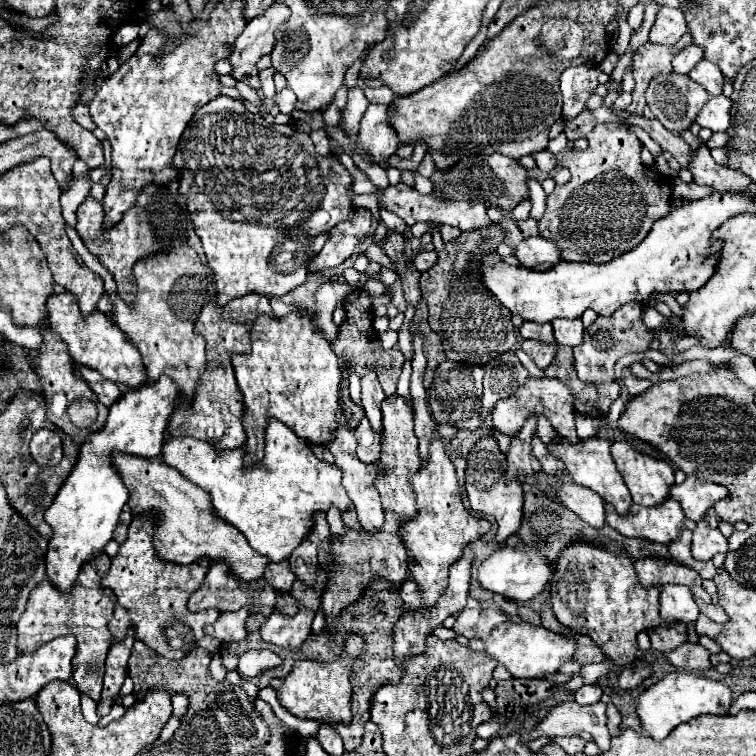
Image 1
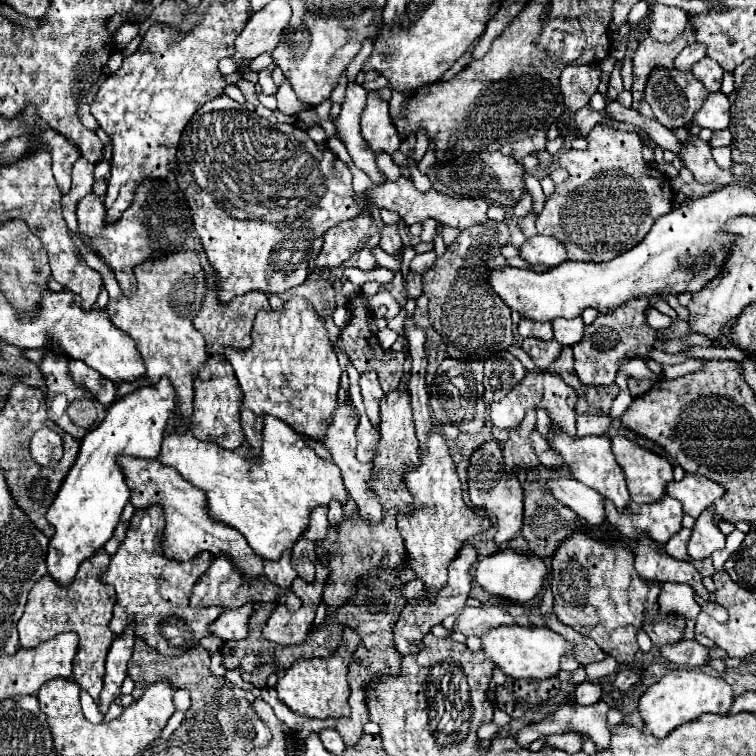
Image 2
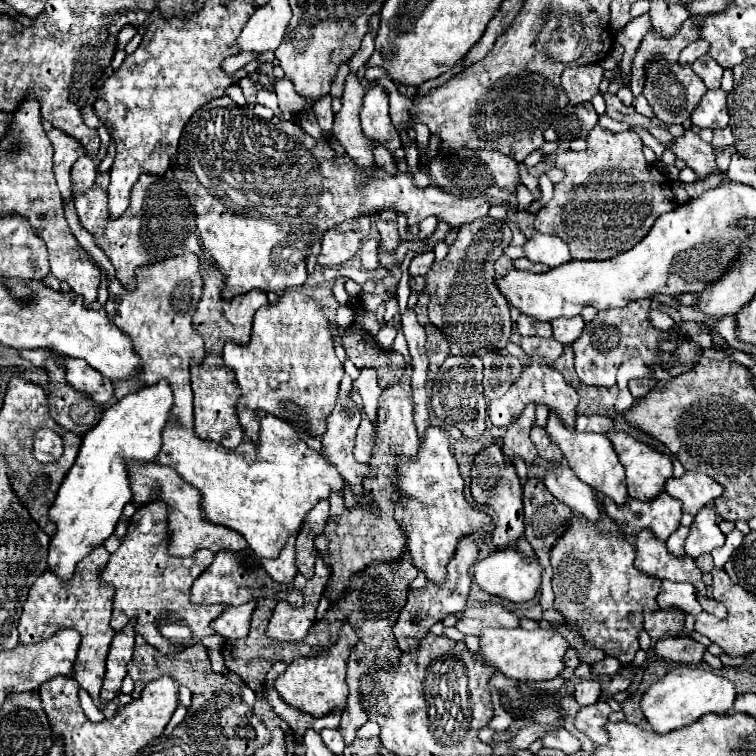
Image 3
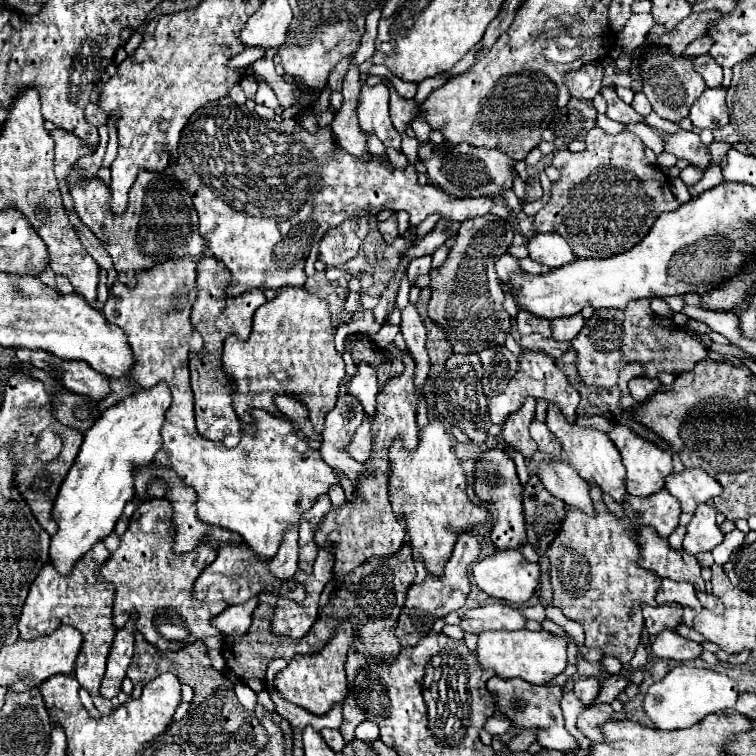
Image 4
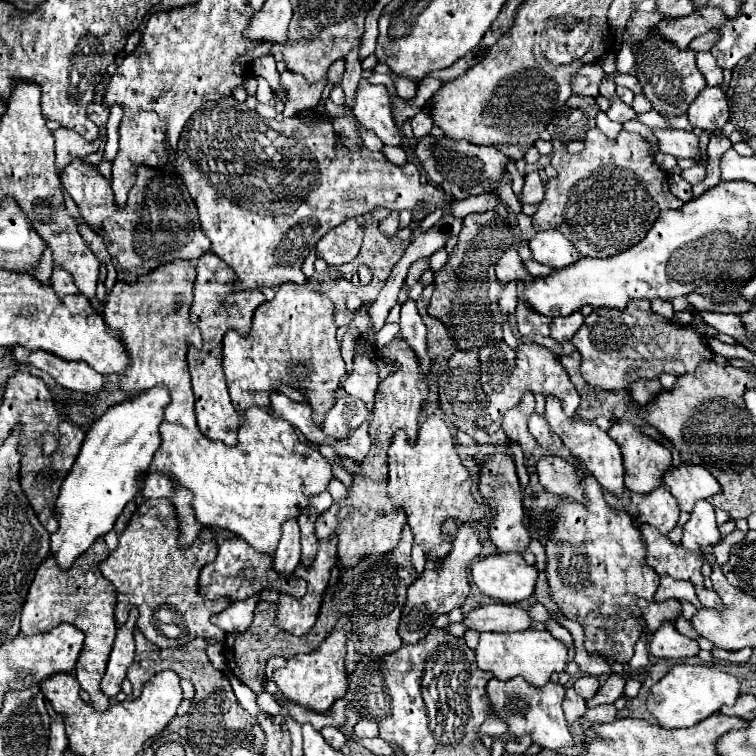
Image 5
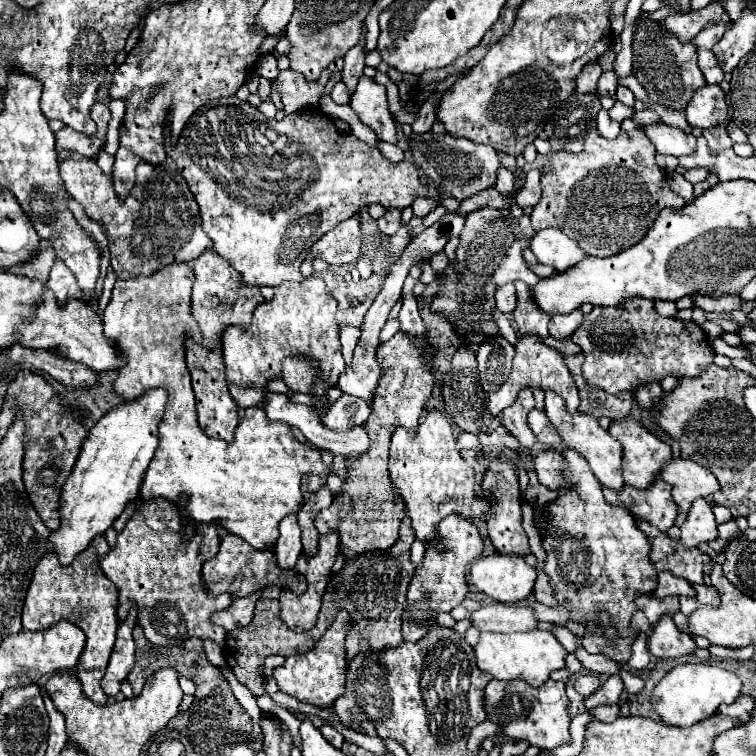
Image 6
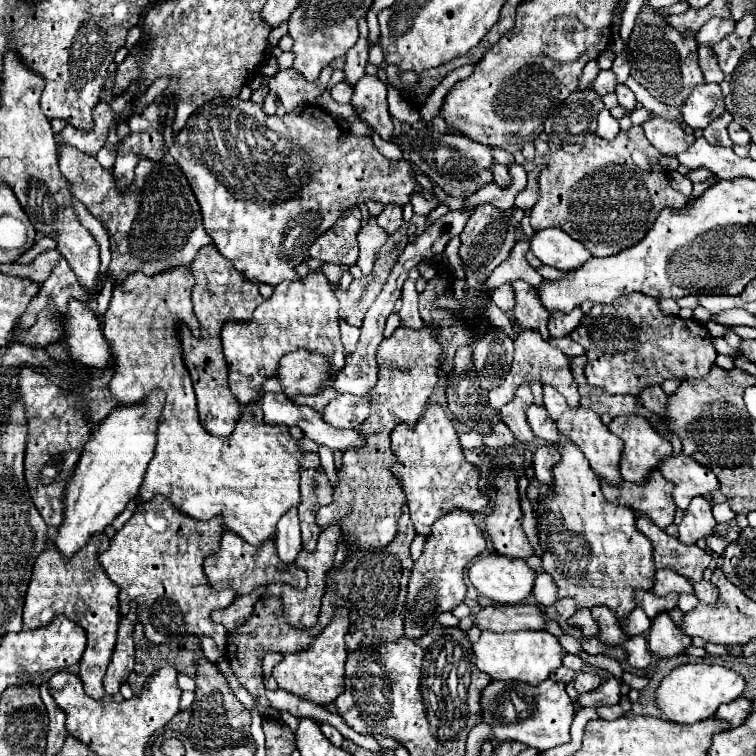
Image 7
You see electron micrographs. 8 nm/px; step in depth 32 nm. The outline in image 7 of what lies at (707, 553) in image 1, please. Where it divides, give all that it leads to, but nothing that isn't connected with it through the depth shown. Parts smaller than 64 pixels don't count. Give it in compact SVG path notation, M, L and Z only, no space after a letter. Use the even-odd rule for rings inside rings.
M696 496L688 510L684 510L684 518L678 526L678 540L682 544L694 544L698 538L706 538L714 532L714 516L712 504L704 496Z

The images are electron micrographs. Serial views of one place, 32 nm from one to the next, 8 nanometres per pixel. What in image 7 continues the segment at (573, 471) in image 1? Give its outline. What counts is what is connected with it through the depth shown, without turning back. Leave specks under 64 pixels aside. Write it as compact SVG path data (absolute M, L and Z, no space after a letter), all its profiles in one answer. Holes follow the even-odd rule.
M544 384L544 406L550 414L550 418L556 422L560 434L566 434L588 458L590 468L604 480L608 480L610 484L618 484L622 480L620 476L620 452L622 452L622 444L620 438L608 430L608 426L600 420L600 416L592 410L592 408L584 408L584 406L576 406L576 408L568 408L564 396L560 396L560 392L556 392L556 388L552 388L550 384Z

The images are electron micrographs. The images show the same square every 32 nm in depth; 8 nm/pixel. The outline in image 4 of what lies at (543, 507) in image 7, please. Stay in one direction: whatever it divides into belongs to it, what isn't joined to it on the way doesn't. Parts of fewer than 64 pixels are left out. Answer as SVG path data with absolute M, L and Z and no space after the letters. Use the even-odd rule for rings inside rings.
M588 484L588 488L592 492L592 504L596 504L596 516L588 516L580 512L580 508L568 508L568 516L564 516L556 540L552 540L546 550L554 592L552 604L558 606L566 618L582 624L588 650L598 648L604 656L614 656L622 664L628 664L644 630L640 604L656 604L654 596L660 588L660 578L638 566L638 534L628 528L628 520L620 520L608 512L596 484Z

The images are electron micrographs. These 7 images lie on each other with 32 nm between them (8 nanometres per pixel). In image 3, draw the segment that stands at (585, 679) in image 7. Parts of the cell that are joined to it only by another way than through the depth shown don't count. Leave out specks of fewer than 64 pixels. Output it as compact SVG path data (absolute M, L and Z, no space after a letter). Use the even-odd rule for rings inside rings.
M596 678L590 680L580 680L574 686L574 698L582 704L582 706L590 706L598 700L600 696L600 682Z

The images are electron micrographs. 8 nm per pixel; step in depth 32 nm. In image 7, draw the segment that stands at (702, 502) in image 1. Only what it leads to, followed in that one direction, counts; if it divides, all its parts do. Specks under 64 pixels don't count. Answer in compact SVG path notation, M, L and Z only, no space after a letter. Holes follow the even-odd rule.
M684 452L666 456L660 462L660 472L666 480L674 482L672 496L680 510L686 510L694 496L706 496L718 488L716 476L690 456L684 456Z

